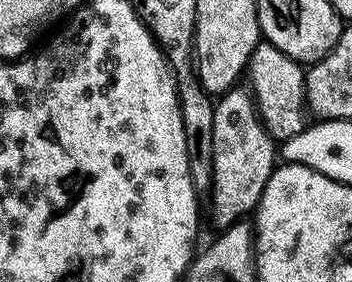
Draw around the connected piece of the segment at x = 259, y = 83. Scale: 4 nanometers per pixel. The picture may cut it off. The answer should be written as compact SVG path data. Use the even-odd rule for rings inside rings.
M261 41L254 49L246 71L247 74L252 74L250 92L255 100L256 110L273 140L282 145L290 137L297 136L298 133L304 131L306 108L304 94L305 70L303 66L286 53L279 51L273 43Z

